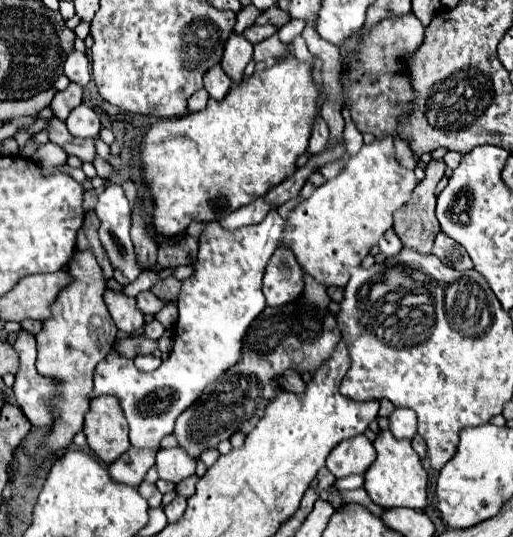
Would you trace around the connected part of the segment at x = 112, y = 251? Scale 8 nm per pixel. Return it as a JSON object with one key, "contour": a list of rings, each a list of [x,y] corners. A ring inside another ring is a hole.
{"contour":[[[109,183],[103,193],[99,193],[95,213],[101,219],[99,237],[107,251],[113,267],[121,269],[129,281],[135,281],[141,267],[135,259],[135,249],[129,237],[131,229],[131,205],[121,189],[121,185]]]}

